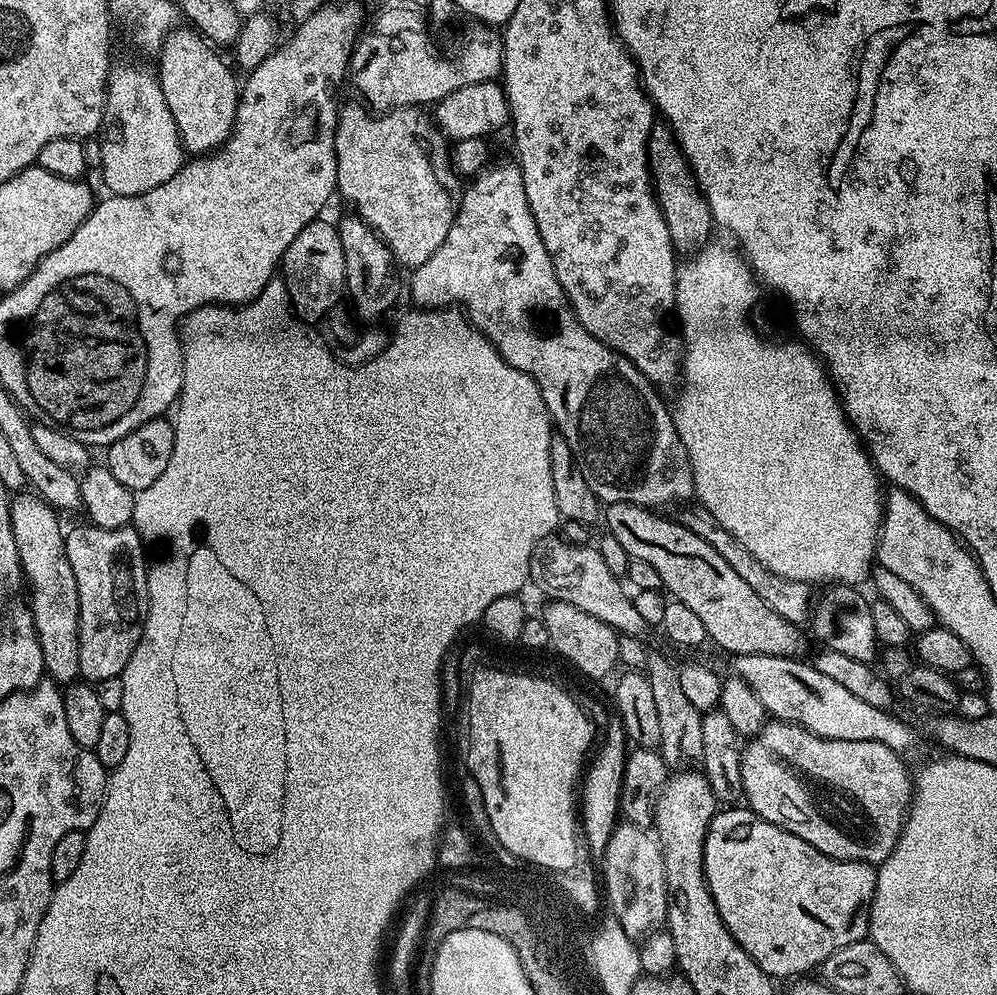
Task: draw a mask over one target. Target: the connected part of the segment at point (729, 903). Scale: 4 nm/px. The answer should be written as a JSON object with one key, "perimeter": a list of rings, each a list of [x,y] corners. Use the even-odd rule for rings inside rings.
{"perimeter":[[[740,806],[725,807],[728,808],[725,812],[724,809],[717,811],[716,817],[710,822],[708,833],[704,839],[704,877],[708,883],[710,894],[718,906],[718,914],[722,914],[722,922],[726,926],[726,930],[730,930],[730,934],[738,942],[738,946],[742,946],[742,950],[746,950],[746,954],[750,954],[750,958],[754,958],[754,962],[758,962],[760,969],[767,976],[773,978],[779,978],[779,976],[800,978],[811,973],[808,972],[811,968],[819,969],[824,960],[830,958],[836,951],[865,939],[868,936],[868,908],[872,904],[874,890],[876,889],[876,868],[864,860],[835,860],[830,858],[826,854],[814,850],[814,846],[810,846],[810,842],[802,842],[802,838],[766,822],[751,808],[747,806],[736,807]]]}

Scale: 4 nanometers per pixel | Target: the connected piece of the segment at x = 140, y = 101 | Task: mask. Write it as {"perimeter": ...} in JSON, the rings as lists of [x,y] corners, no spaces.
{"perimeter":[[[120,64],[108,74],[108,95],[104,98],[104,123],[99,133],[100,160],[104,163],[104,184],[114,196],[137,196],[162,186],[166,178],[174,178],[177,170],[186,163],[186,153],[180,143],[180,135],[166,106],[166,98],[160,89],[160,82],[155,71],[143,68],[140,64]]]}

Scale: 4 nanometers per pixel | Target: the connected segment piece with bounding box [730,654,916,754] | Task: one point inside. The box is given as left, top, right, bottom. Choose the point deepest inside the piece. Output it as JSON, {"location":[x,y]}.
{"location":[789,690]}

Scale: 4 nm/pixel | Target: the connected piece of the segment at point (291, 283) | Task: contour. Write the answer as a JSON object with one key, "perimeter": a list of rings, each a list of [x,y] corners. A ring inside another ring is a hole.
{"perimeter":[[[324,218],[311,220],[306,230],[290,242],[282,261],[282,279],[292,300],[292,311],[305,322],[323,321],[345,295],[345,270],[339,227],[335,223],[327,224]]]}

